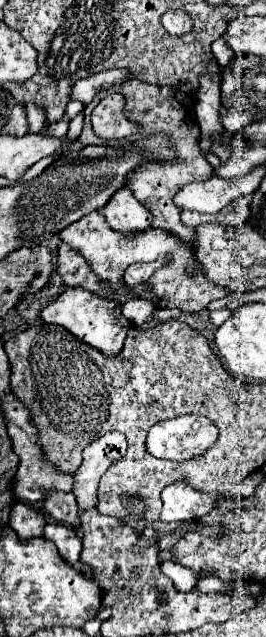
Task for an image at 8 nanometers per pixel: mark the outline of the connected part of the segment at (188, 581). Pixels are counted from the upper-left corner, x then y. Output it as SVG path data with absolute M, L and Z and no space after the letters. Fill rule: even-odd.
M169 560L163 562L163 574L169 576L175 582L179 592L191 592L197 586L197 582L201 580L201 576L197 572L189 570L189 568L181 566L181 564L173 564Z

